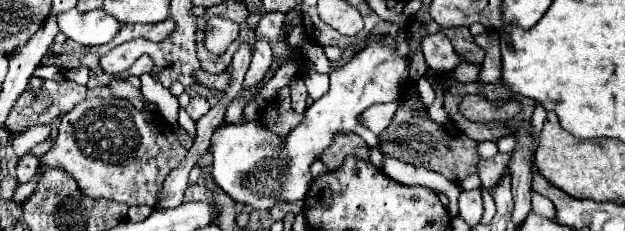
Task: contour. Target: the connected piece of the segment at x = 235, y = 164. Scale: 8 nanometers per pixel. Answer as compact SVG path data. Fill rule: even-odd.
M384 33L382 41L372 41L368 43L364 49L360 49L348 63L344 63L340 69L334 69L330 73L330 89L324 97L320 97L318 101L314 101L308 109L306 109L306 117L304 121L288 135L288 139L278 139L276 135L272 135L262 123L258 121L250 121L244 125L222 125L214 131L212 141L210 141L210 149L212 149L212 179L216 181L216 185L230 195L236 203L244 203L250 205L254 209L264 209L268 211L268 207L272 207L272 203L278 201L302 201L308 193L308 187L312 183L312 175L310 175L310 163L316 161L320 157L320 153L332 143L332 139L338 133L348 133L354 131L358 133L368 147L378 147L378 135L374 135L368 127L358 123L358 115L376 103L390 103L390 101L400 101L402 91L408 83L408 65L410 65L410 57L408 55L398 55L396 53L396 45L398 39L396 35L388 35Z

